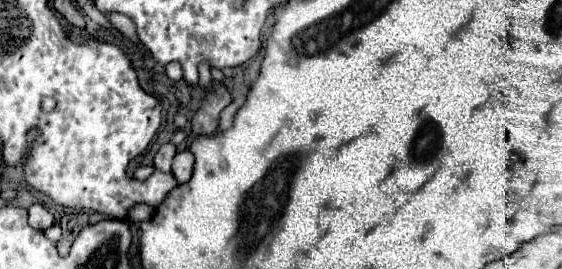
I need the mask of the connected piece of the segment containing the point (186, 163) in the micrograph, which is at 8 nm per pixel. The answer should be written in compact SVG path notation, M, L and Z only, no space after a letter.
M188 150L178 152L174 156L174 164L172 164L172 174L178 180L178 184L188 182L190 176L192 176L192 170L194 170L194 156L192 156L192 152L188 152Z

